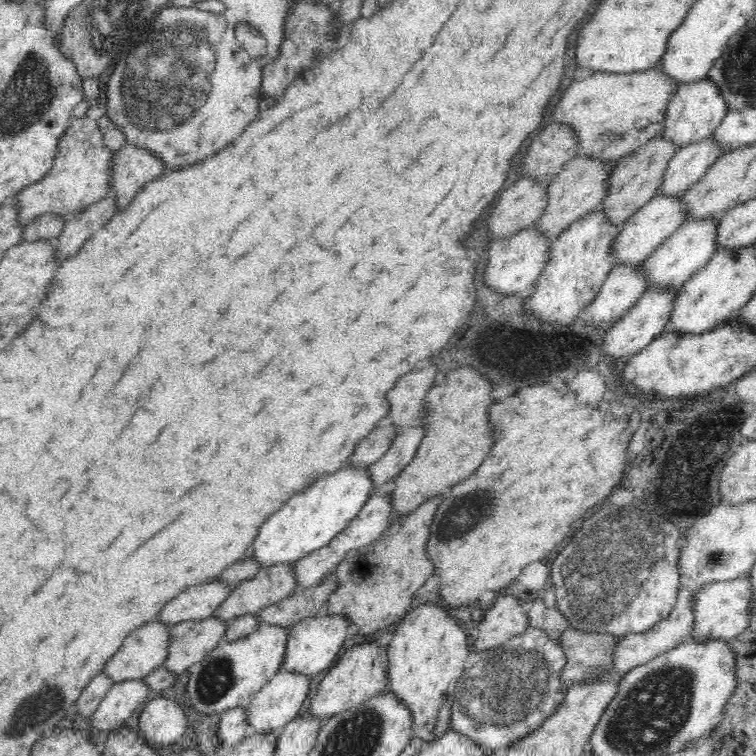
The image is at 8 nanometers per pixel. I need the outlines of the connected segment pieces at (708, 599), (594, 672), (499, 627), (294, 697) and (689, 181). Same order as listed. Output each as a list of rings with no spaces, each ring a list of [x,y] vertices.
[[[740,576],[736,580],[716,582],[705,587],[699,587],[691,596],[689,604],[694,620],[689,634],[689,640],[700,644],[706,640],[722,640],[727,642],[738,634],[746,631],[749,626],[750,609],[749,582],[746,576]]]
[[[575,628],[564,629],[558,638],[565,656],[559,678],[561,684],[567,689],[571,685],[590,684],[604,674],[613,674],[609,660],[615,640],[612,634],[582,635]]]
[[[514,591],[498,596],[484,618],[476,624],[478,636],[474,638],[474,648],[481,652],[495,649],[522,634],[527,628],[527,613]]]
[[[279,670],[248,702],[244,708],[248,735],[274,735],[279,733],[298,717],[302,704],[307,699],[310,678],[303,674],[292,674]]]
[[[709,138],[676,148],[665,166],[656,195],[679,197],[692,186],[722,152]]]

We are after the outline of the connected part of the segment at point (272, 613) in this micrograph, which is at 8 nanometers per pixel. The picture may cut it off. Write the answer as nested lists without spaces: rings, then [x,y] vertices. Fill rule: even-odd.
[[[333,576],[324,578],[320,586],[296,590],[284,600],[264,607],[256,614],[258,624],[269,624],[289,629],[304,618],[317,617],[323,613],[325,602],[335,589]]]

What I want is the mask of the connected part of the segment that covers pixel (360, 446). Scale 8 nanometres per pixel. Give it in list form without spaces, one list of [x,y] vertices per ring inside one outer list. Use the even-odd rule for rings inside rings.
[[[384,422],[380,426],[376,426],[372,432],[358,441],[345,464],[352,468],[366,469],[369,464],[380,460],[384,456],[392,439],[399,432],[389,423]]]

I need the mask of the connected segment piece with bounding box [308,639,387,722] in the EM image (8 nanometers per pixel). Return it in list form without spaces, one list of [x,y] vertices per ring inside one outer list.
[[[374,639],[366,640],[351,647],[339,656],[322,678],[314,696],[310,698],[308,716],[324,722],[336,714],[362,707],[370,698],[384,692],[387,678],[385,678],[385,650],[380,648]]]

